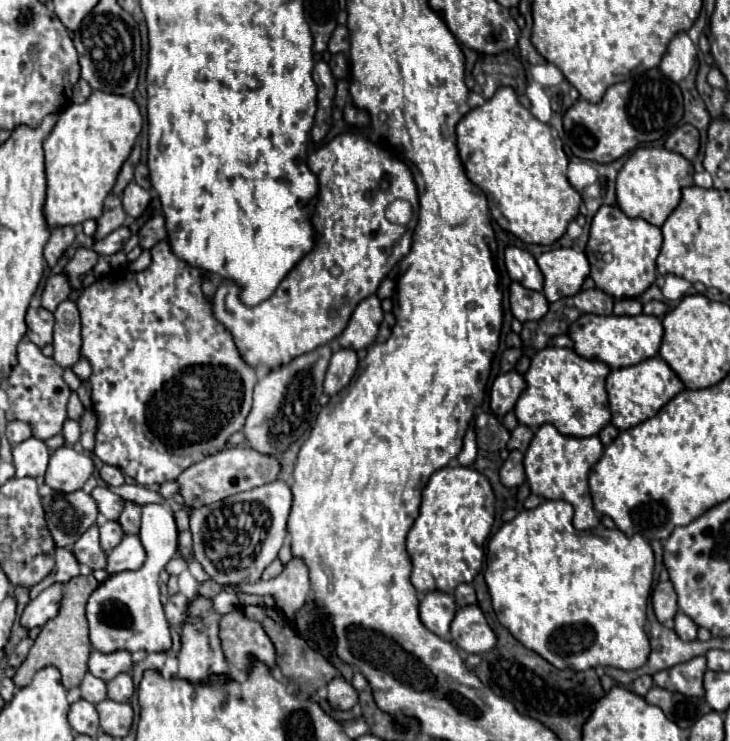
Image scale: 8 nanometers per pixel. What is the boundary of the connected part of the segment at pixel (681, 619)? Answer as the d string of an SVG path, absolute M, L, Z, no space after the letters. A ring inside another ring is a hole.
M679 612L675 616L675 630L677 630L677 634L679 634L681 640L695 640L697 638L697 626L695 626L695 622L687 614L683 614L683 612Z

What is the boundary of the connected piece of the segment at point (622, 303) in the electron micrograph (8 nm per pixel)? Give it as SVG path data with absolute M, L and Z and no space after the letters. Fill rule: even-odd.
M623 298L623 300L617 300L615 302L615 308L613 308L613 314L617 316L635 316L635 314L641 314L641 302L635 300L635 298Z

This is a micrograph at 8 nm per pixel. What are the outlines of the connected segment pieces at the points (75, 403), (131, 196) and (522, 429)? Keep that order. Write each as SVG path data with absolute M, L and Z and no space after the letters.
M71 392L69 406L67 406L67 416L69 416L71 420L77 420L77 422L81 422L81 416L83 416L83 412L85 412L85 408L83 408L81 400L77 398L77 392Z
M131 182L131 184L123 190L121 200L123 200L123 210L125 210L131 218L139 218L139 216L147 210L151 196L149 196L149 192L143 190L139 184Z
M519 424L519 426L511 432L511 440L507 442L507 448L509 448L509 450L521 450L521 452L525 452L527 446L529 446L529 442L531 442L531 438L533 438L533 430L531 430L529 426Z

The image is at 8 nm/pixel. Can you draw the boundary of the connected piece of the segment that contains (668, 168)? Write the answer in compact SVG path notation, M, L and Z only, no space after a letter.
M637 148L617 174L617 206L629 218L643 218L653 226L663 226L681 202L681 190L693 184L693 164L681 154L665 148Z

